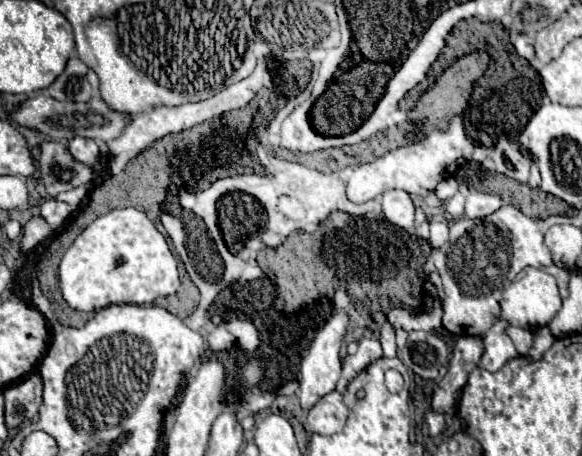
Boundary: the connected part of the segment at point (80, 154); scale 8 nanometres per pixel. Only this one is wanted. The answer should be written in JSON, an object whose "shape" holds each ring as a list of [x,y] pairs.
{"shape":[[[74,136],[74,140],[68,142],[68,150],[72,152],[72,156],[78,162],[84,162],[86,166],[92,166],[98,158],[98,144],[90,138],[82,138],[82,136]]]}

